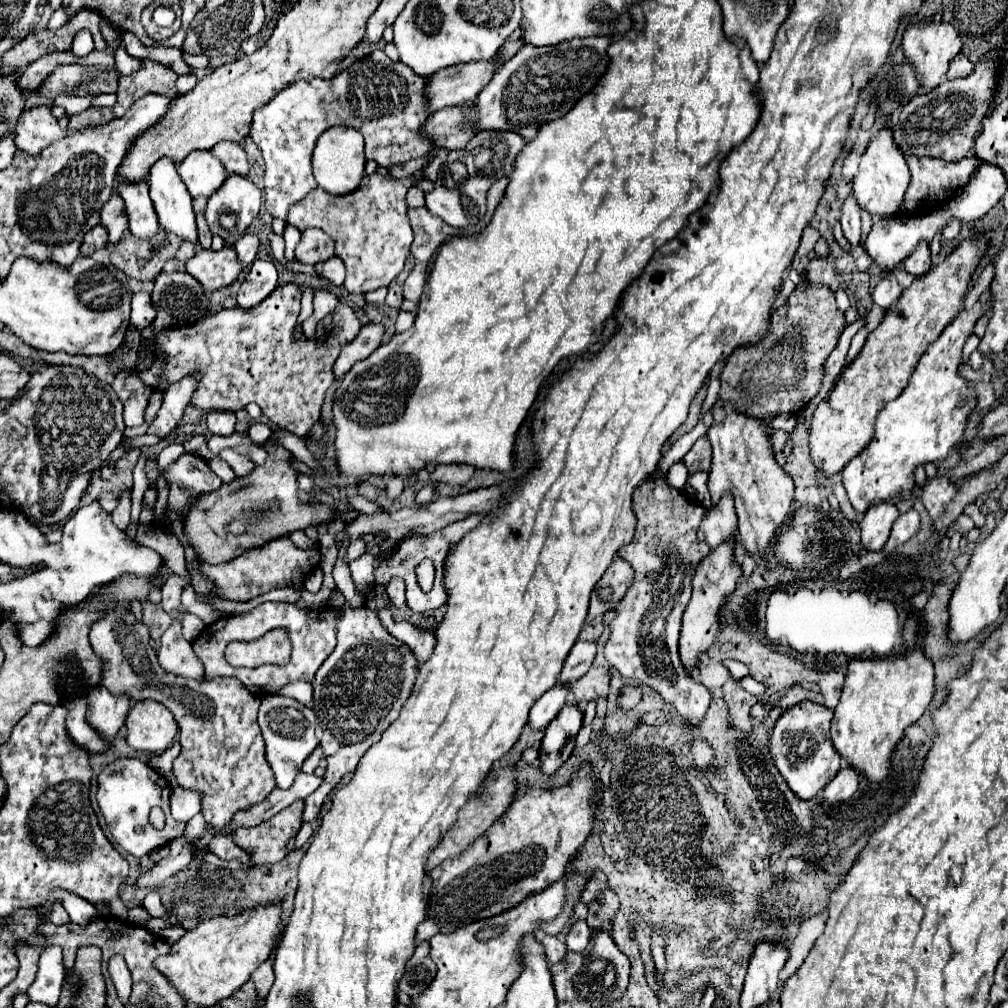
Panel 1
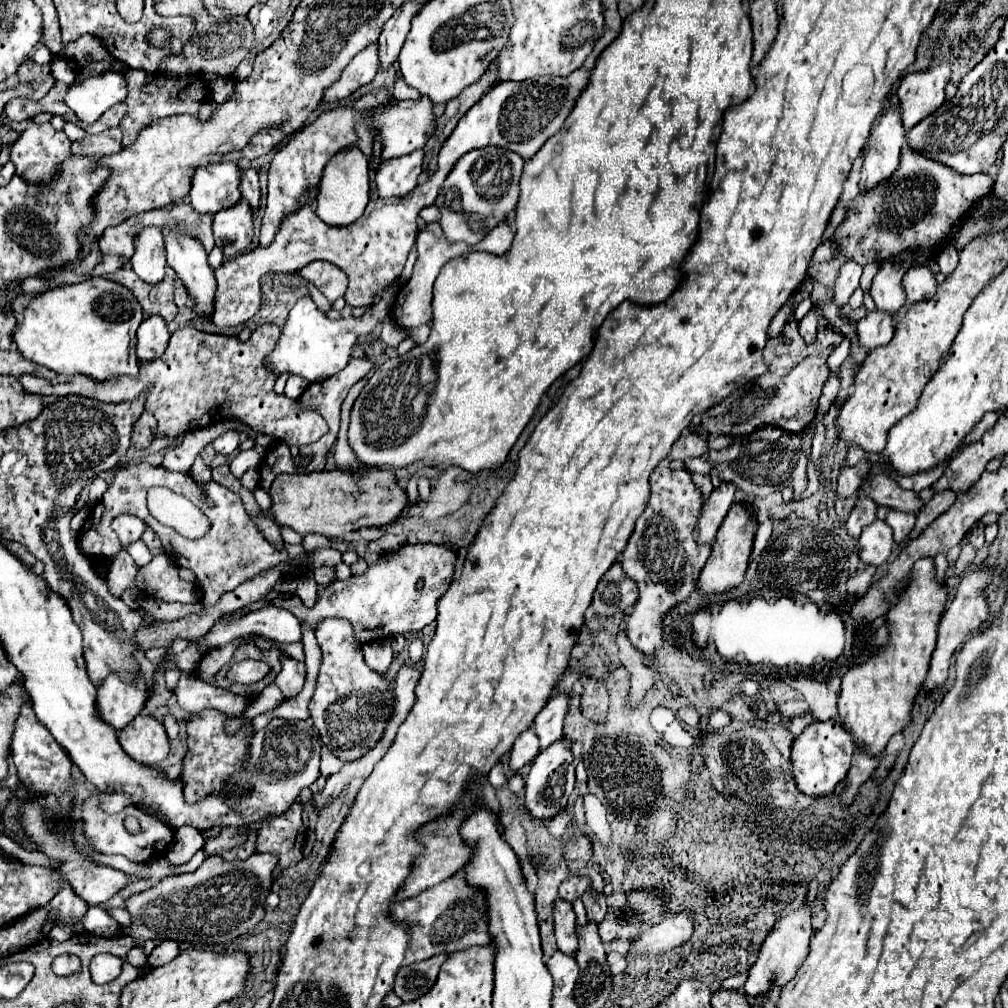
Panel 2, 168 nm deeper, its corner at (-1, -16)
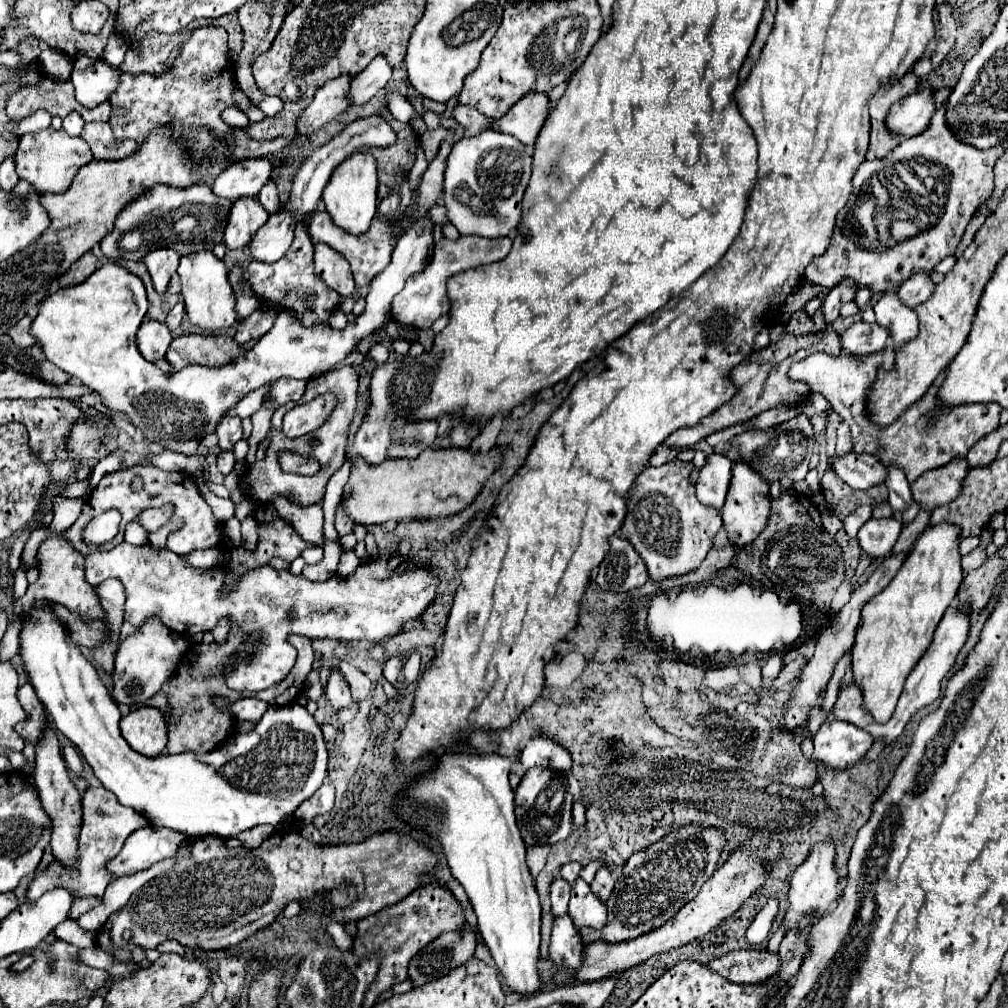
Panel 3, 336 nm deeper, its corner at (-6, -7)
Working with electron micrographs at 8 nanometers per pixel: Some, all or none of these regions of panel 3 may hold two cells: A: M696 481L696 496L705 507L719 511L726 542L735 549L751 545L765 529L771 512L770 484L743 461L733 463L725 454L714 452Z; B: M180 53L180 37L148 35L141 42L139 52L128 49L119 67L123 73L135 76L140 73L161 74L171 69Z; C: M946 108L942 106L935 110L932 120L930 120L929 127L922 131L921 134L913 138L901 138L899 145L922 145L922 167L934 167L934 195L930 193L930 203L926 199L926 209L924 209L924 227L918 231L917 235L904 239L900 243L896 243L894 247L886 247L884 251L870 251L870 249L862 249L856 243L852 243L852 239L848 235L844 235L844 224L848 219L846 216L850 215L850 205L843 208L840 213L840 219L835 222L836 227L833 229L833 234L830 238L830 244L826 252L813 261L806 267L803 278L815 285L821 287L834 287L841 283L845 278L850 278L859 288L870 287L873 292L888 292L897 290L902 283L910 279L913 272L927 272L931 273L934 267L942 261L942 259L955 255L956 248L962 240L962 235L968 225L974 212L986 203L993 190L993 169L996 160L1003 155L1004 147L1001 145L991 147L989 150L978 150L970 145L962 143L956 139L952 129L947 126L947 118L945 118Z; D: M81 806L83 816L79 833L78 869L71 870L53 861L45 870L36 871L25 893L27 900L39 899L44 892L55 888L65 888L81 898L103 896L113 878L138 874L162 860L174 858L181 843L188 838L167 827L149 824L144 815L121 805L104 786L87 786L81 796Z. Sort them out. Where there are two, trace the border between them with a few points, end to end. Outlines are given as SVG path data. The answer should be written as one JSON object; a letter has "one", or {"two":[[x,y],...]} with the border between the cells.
{"A":{"two":[[734,463],[731,468],[731,478],[720,512]]},"B":"one","C":"one","D":{"two":[[148,825],[137,828],[104,866],[112,878]]}}

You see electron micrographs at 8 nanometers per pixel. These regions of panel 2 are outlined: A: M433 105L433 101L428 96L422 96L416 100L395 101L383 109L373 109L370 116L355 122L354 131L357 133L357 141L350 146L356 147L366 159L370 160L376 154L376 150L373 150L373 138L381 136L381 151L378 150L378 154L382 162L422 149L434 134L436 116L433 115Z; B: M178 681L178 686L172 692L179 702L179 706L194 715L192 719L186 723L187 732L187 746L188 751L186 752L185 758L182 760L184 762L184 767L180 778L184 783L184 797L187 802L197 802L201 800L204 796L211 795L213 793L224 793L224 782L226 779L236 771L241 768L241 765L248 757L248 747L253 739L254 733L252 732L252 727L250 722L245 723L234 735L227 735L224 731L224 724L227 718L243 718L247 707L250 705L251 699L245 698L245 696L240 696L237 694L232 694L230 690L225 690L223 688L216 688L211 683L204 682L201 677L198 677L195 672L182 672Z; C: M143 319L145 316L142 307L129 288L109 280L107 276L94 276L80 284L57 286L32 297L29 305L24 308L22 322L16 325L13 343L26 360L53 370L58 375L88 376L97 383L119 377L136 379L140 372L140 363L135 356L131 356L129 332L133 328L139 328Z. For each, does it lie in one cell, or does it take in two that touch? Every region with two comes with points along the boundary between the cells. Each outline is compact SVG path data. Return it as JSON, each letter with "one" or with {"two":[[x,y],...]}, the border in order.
{"A":"one","B":{"two":[[194,715],[211,709],[223,714],[226,718]]},"C":"one"}

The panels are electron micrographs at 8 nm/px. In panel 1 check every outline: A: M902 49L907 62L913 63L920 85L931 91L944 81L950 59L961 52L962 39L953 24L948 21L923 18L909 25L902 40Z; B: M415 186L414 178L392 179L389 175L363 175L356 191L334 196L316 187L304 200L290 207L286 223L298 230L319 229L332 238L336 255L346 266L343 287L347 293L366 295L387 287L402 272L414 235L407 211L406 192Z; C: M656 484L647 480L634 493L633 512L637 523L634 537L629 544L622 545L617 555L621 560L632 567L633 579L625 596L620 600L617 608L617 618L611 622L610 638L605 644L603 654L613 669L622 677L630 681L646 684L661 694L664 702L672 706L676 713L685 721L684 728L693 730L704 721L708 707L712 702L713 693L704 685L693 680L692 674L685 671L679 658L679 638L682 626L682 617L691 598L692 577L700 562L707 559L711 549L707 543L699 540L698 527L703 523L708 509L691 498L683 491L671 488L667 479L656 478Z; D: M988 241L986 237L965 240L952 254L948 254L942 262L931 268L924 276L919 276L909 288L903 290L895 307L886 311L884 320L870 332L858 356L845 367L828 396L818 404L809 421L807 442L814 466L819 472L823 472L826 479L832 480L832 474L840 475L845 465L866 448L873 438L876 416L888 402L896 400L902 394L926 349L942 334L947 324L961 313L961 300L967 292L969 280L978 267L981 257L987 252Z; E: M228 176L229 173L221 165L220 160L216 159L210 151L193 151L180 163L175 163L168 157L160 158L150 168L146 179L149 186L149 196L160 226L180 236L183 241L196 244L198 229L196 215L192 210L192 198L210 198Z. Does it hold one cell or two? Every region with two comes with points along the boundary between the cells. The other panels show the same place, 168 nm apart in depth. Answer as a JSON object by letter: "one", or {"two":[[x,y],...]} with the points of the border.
{"A":"one","B":"one","C":"one","D":"one","E":{"two":[[175,163],[175,169],[179,178],[193,196]]}}

